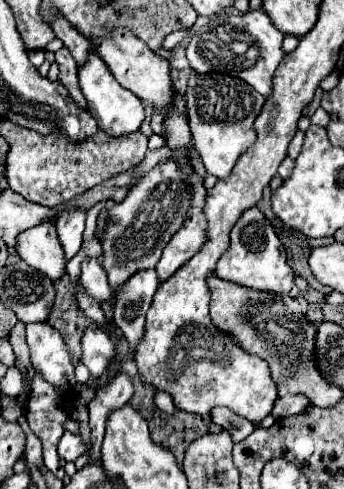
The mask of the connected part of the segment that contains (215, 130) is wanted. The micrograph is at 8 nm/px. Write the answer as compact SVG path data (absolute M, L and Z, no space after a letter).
M205 73L191 75L185 101L193 145L199 151L207 173L215 175L217 179L229 177L243 151L255 143L255 119L265 105L265 97L237 77L223 73Z

